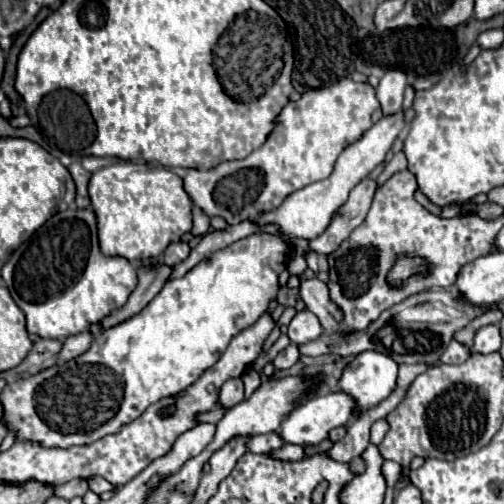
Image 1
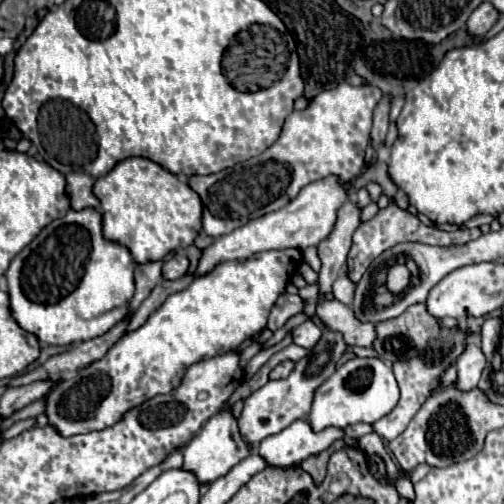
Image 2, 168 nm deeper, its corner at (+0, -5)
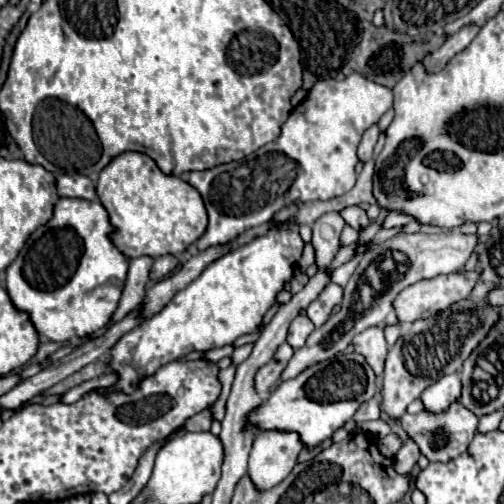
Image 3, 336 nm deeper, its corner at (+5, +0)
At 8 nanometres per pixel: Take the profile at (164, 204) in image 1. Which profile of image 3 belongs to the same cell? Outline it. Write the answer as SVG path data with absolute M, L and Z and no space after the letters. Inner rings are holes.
M120 153L98 175L96 193L116 227L114 243L128 257L178 255L206 229L208 217L200 193L186 181L166 175L144 153Z

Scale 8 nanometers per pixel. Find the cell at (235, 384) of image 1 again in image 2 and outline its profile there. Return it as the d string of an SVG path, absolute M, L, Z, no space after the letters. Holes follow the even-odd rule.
M225 408L217 416L209 418L205 426L191 438L191 442L183 448L183 466L181 470L195 474L199 484L213 484L217 478L225 476L235 464L239 464L243 458L251 456L253 450L247 448L239 434L237 420L231 416L231 410Z

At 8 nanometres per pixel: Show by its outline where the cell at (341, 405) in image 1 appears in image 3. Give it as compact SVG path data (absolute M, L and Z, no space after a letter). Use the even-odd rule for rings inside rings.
M260 431L248 461L248 475L258 489L278 485L294 469L304 443L296 431Z

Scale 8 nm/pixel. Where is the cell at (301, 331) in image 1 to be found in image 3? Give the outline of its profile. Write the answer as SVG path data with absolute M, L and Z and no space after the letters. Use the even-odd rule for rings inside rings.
M298 315L294 321L292 321L292 325L290 325L290 329L288 329L288 343L294 347L294 349L300 349L304 343L306 343L306 339L308 339L308 335L314 331L314 323L306 317L306 315Z

